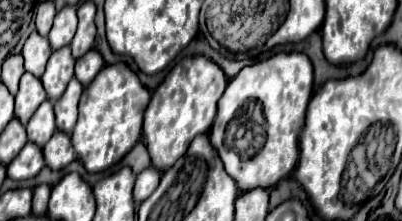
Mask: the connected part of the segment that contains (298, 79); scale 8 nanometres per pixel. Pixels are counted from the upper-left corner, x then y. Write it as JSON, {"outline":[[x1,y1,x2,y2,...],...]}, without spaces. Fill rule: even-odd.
{"outline":[[275,53,265,61,257,61,249,67,243,67,229,81,219,101,219,111,209,131,209,139,213,147,219,151,219,157,225,163,225,171,235,179,241,191,249,191,255,187,263,187,263,189,273,187,277,185,279,179,287,177,295,169,299,159,299,133,305,123,307,103,314,93,313,81,313,67,305,53],[249,99,261,101,265,109,267,141,265,141,265,149,261,149,261,153,257,153,253,161,239,161,237,153,223,147,225,125,229,123,229,117,233,117,233,113]]}

